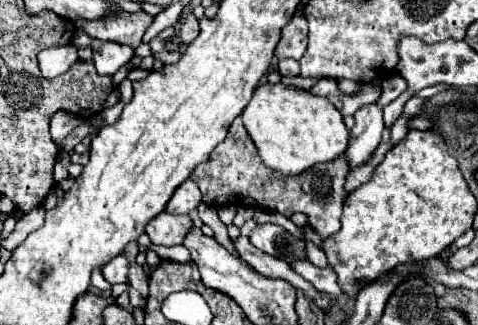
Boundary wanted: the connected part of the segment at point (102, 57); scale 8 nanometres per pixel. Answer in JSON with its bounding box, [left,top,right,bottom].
[73,29,133,75]

